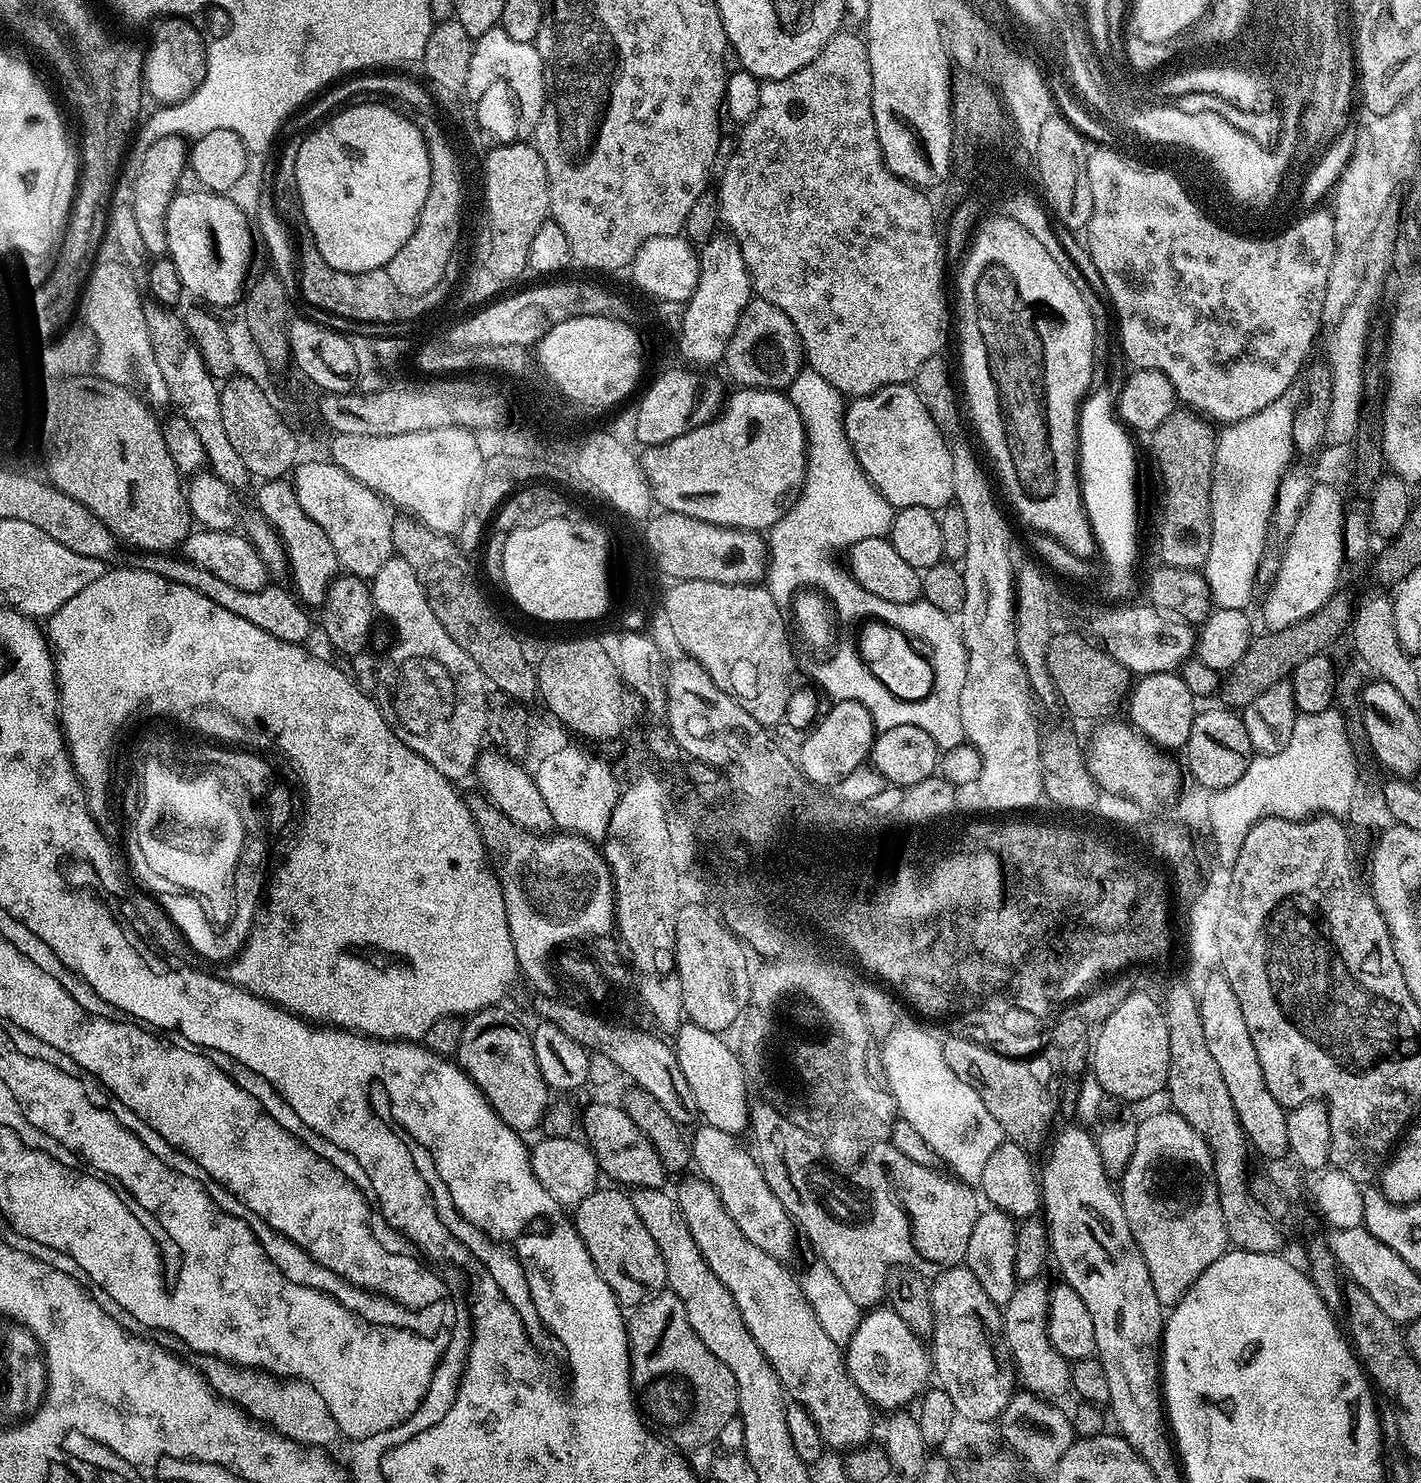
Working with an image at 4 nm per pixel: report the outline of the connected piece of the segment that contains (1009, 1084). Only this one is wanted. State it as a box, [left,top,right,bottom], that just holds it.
[942,1035,1054,1150]

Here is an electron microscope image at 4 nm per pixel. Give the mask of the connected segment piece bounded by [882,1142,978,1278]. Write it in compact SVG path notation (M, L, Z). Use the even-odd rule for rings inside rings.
M884 1142L882 1158L884 1162L888 1162L890 1172L896 1174L900 1193L904 1198L905 1214L916 1220L916 1244L920 1244L920 1252L916 1252L916 1271L928 1278L941 1269L963 1265L970 1234L974 1234L974 1222L978 1215L977 1193L960 1178L943 1176L936 1172L935 1167L927 1168L918 1162L910 1162L906 1154L898 1154L898 1150L894 1150L891 1142Z

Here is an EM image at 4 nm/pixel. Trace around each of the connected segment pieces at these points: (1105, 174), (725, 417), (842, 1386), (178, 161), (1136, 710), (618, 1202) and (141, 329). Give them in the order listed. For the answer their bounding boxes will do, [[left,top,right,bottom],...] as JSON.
[[1086,146,1335,426],[640,386,808,533],[675,1179,873,1450],[131,136,190,258],[1126,672,1198,749],[574,1186,668,1305],[80,258,170,405]]

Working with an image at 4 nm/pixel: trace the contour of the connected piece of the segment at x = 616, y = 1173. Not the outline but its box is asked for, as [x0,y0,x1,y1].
[582,1103,666,1190]

